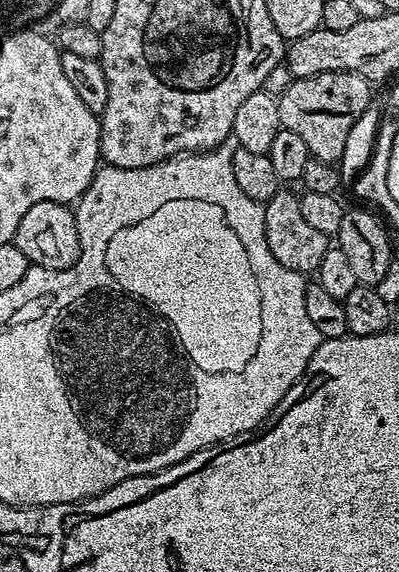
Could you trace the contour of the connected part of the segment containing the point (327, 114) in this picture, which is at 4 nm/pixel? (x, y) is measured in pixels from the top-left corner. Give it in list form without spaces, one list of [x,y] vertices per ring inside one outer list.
[[[329,72],[303,80],[294,78],[281,96],[277,97],[282,127],[292,130],[292,134],[297,134],[303,140],[313,159],[322,160],[325,164],[337,165],[341,155],[344,154],[349,130],[356,125],[356,120],[364,114],[365,108],[372,103],[370,88],[372,88],[371,81],[351,72]]]

